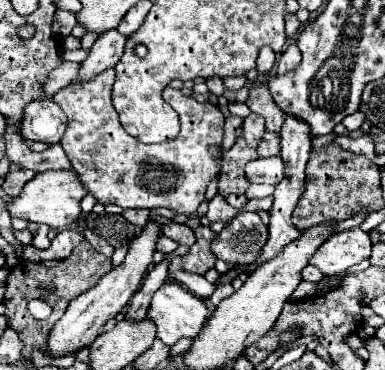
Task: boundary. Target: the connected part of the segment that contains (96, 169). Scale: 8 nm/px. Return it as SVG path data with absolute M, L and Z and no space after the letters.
M109 68L85 86L67 86L59 90L53 100L65 110L69 124L61 138L61 146L71 162L73 172L89 194L101 204L117 204L121 208L169 208L175 214L195 214L203 202L209 182L219 174L221 166L211 156L209 146L223 142L225 116L213 104L201 104L187 98L181 90L165 88L165 102L177 110L181 130L177 138L163 144L143 144L129 136L119 124L117 112L111 104L111 86L115 70Z

